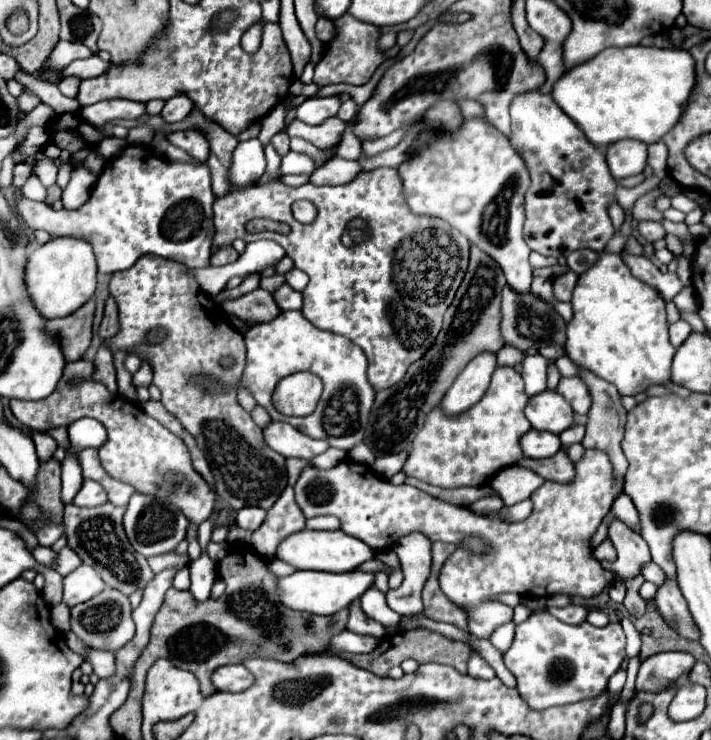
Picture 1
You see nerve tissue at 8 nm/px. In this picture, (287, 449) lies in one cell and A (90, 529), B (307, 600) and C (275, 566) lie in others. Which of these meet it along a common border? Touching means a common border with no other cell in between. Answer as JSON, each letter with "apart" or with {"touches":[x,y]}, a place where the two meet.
{"A":"apart","B":"apart","C":"apart"}

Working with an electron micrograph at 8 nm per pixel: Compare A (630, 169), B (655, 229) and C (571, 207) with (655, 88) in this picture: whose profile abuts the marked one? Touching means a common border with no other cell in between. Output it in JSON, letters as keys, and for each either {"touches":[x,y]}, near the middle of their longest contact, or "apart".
{"A":{"touches":[628,138]},"B":"apart","C":{"touches":[575,123]}}

